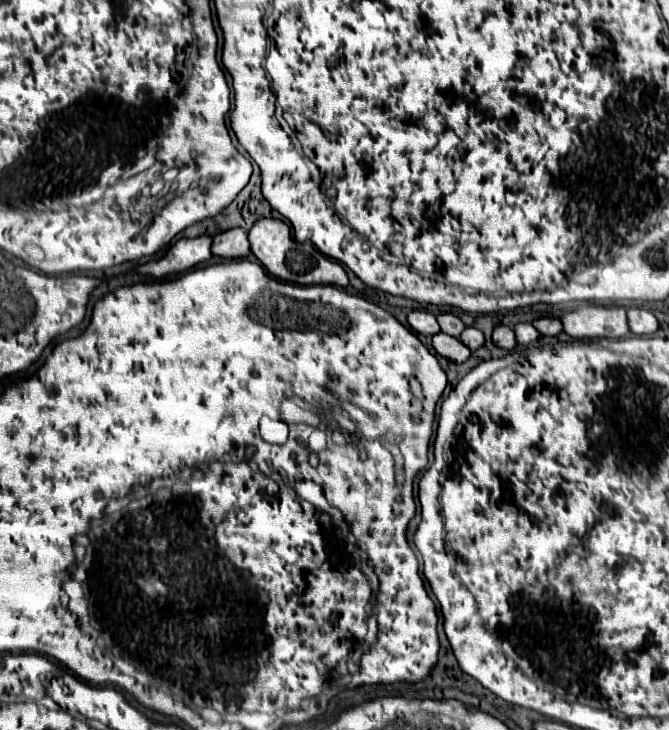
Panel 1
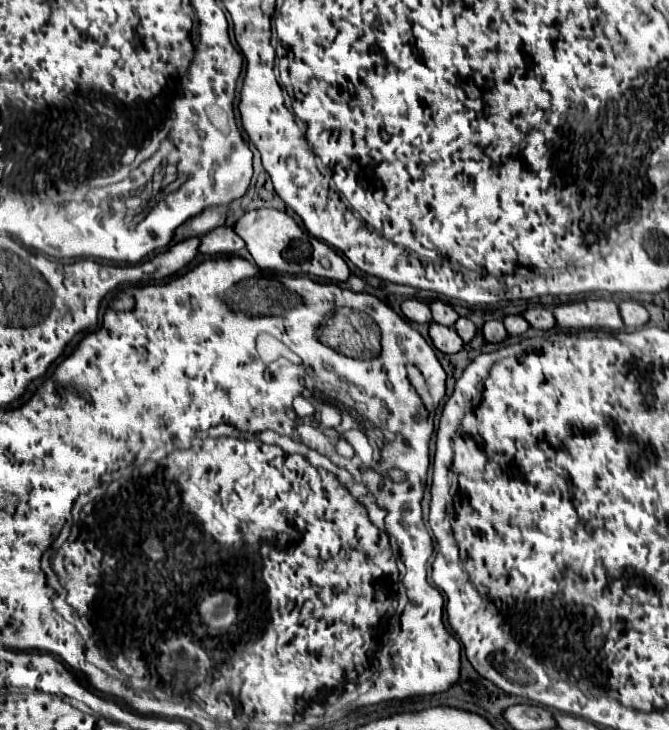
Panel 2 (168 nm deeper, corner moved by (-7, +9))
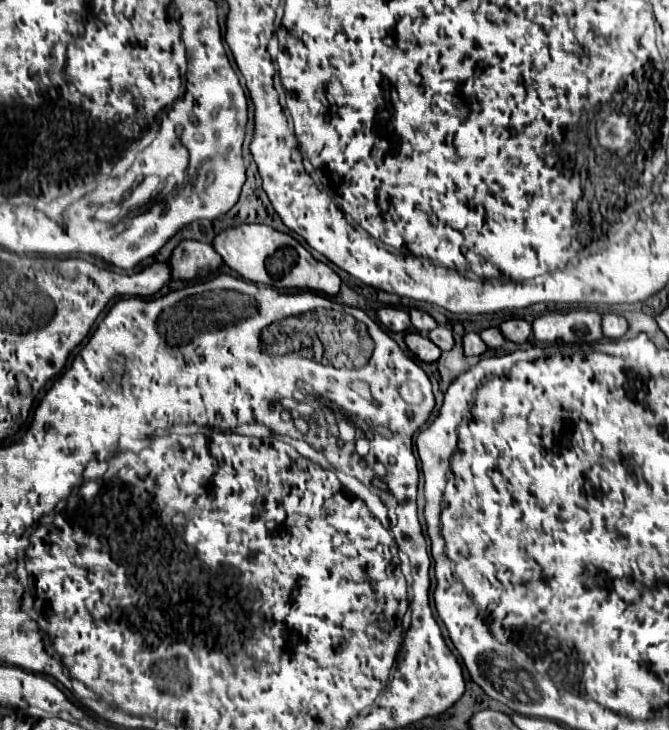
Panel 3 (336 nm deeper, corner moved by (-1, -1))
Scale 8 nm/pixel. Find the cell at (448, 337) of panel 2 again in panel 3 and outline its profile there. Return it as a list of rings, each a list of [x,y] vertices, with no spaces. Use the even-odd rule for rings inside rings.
[[[415,331],[405,335],[405,345],[411,353],[415,353],[421,361],[427,361],[427,363],[437,361],[441,355],[441,351],[439,351],[439,347],[435,347],[435,343],[431,343],[425,335],[415,333]]]

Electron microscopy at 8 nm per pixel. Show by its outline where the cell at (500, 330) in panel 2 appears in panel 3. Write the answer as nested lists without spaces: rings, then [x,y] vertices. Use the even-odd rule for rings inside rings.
[[[467,333],[463,337],[463,351],[465,355],[483,355],[487,347],[483,347],[483,341],[479,339],[477,333]]]

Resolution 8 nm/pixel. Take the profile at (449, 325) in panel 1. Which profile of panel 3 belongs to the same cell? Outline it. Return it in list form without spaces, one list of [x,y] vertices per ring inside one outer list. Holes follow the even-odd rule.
[[[411,309],[409,311],[409,317],[411,317],[411,325],[419,331],[419,333],[427,333],[431,331],[431,327],[437,327],[437,321],[427,315],[425,311],[419,311],[419,309]]]

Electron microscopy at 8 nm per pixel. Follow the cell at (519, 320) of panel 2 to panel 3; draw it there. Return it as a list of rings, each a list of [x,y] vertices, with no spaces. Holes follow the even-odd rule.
[[[491,327],[491,329],[483,329],[481,333],[479,333],[479,337],[483,339],[483,343],[489,347],[489,349],[497,349],[497,347],[501,347],[505,341],[503,341],[503,333],[499,331],[499,329],[495,329],[495,327]]]

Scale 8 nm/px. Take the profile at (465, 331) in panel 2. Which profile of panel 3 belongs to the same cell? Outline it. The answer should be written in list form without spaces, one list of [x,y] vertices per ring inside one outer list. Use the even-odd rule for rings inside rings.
[[[435,327],[427,333],[427,337],[441,349],[441,351],[449,351],[453,347],[453,335],[447,327]]]

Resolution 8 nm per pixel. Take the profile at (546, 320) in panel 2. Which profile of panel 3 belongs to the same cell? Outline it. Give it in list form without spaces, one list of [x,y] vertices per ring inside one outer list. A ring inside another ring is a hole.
[[[509,319],[509,321],[503,321],[499,325],[499,331],[503,333],[505,339],[513,341],[513,343],[525,343],[531,335],[531,327],[527,321],[523,319]]]

